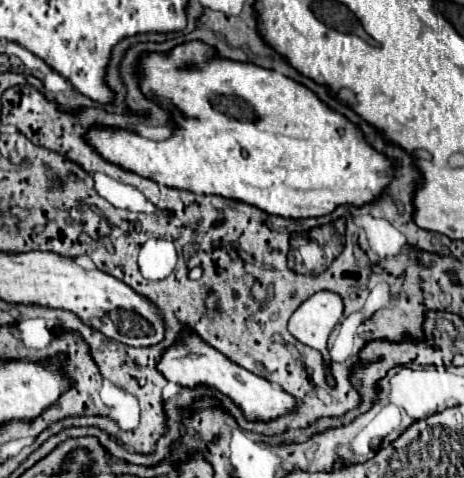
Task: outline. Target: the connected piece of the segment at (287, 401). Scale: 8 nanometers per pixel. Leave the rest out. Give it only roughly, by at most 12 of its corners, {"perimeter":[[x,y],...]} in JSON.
{"perimeter":[[190,328],[162,352],[168,382],[214,386],[250,420],[276,418],[296,402],[226,360]]}

